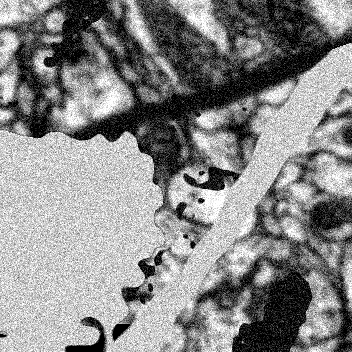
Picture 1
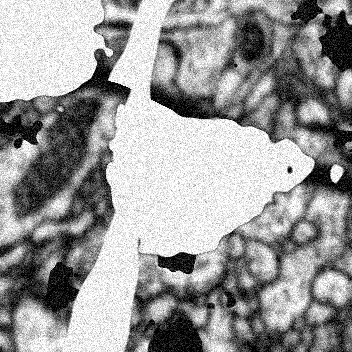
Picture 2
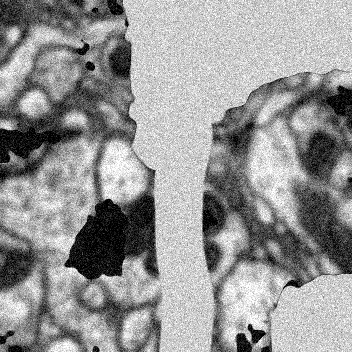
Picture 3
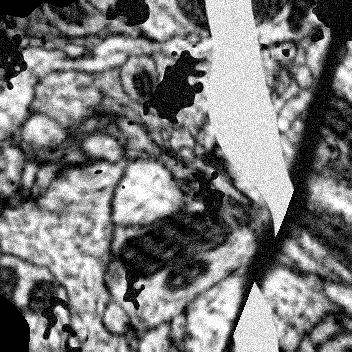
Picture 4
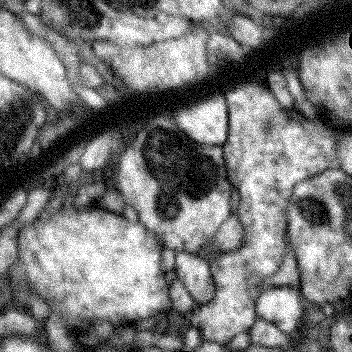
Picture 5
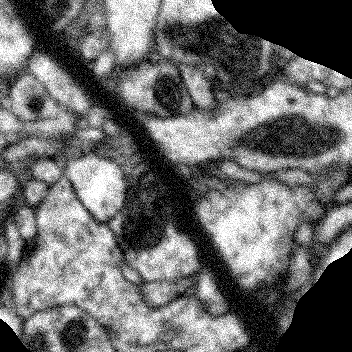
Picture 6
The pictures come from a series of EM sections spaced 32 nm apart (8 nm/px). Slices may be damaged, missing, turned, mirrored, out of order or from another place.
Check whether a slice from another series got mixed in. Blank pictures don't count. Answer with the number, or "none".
none

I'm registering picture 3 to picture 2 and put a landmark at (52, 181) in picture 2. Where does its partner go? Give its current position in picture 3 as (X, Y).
(337, 250)

